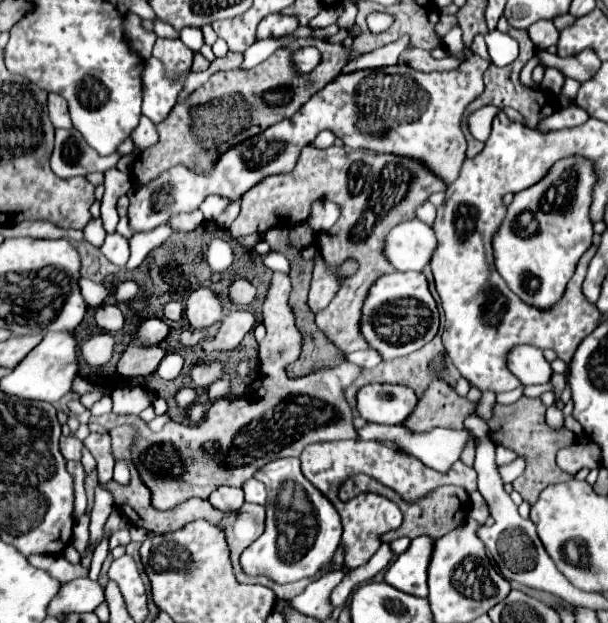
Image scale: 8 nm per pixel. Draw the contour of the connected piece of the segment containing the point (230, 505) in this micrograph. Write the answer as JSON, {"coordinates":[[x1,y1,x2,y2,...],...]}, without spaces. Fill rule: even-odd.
{"coordinates":[[221,486,207,498,213,508,219,508,221,512,237,512,243,506,243,490,233,486]]}

